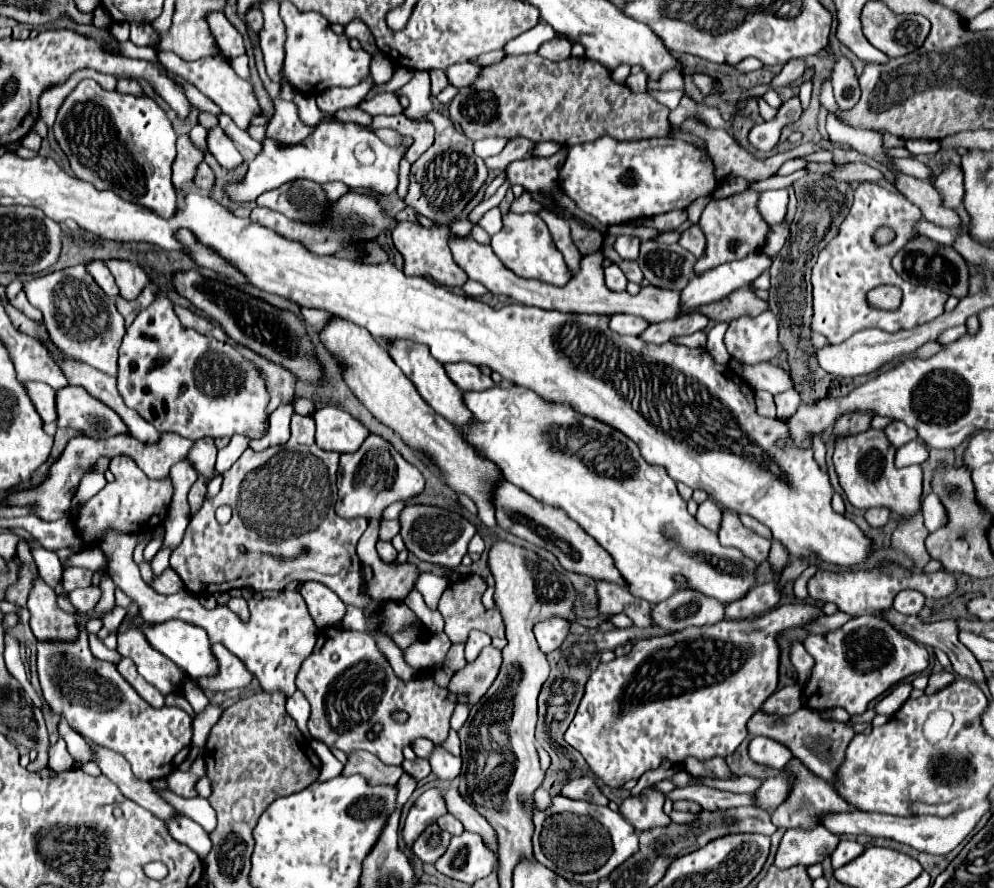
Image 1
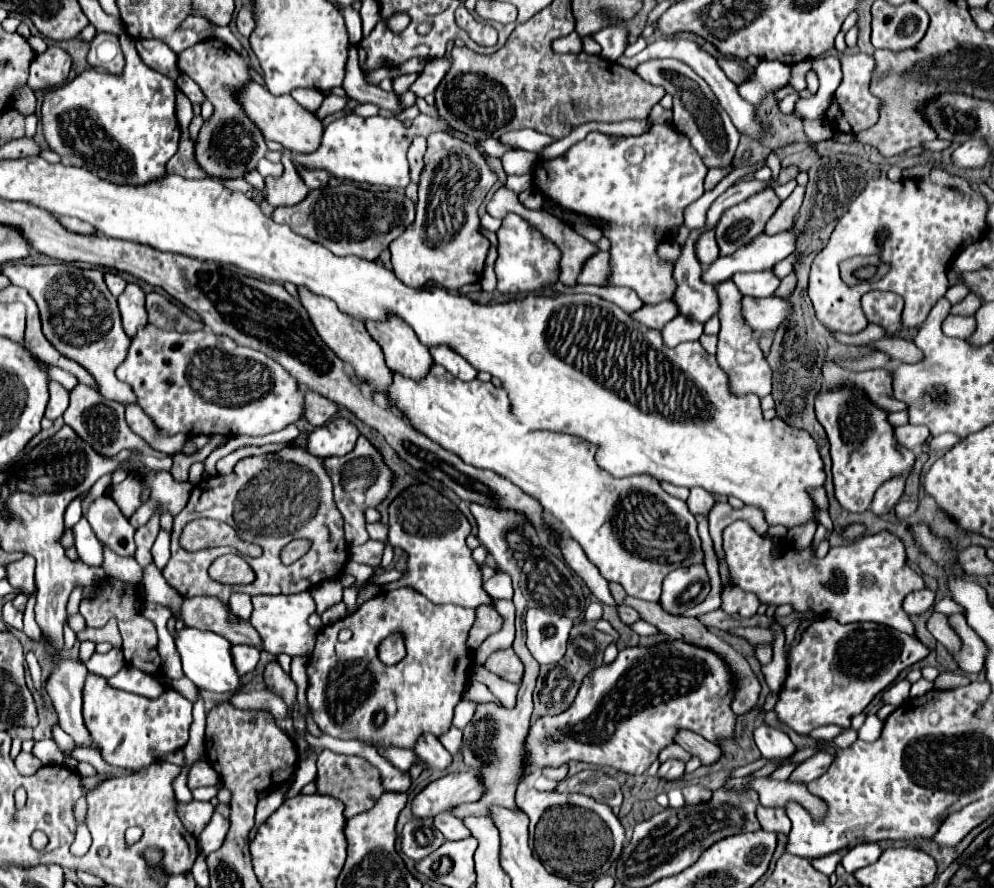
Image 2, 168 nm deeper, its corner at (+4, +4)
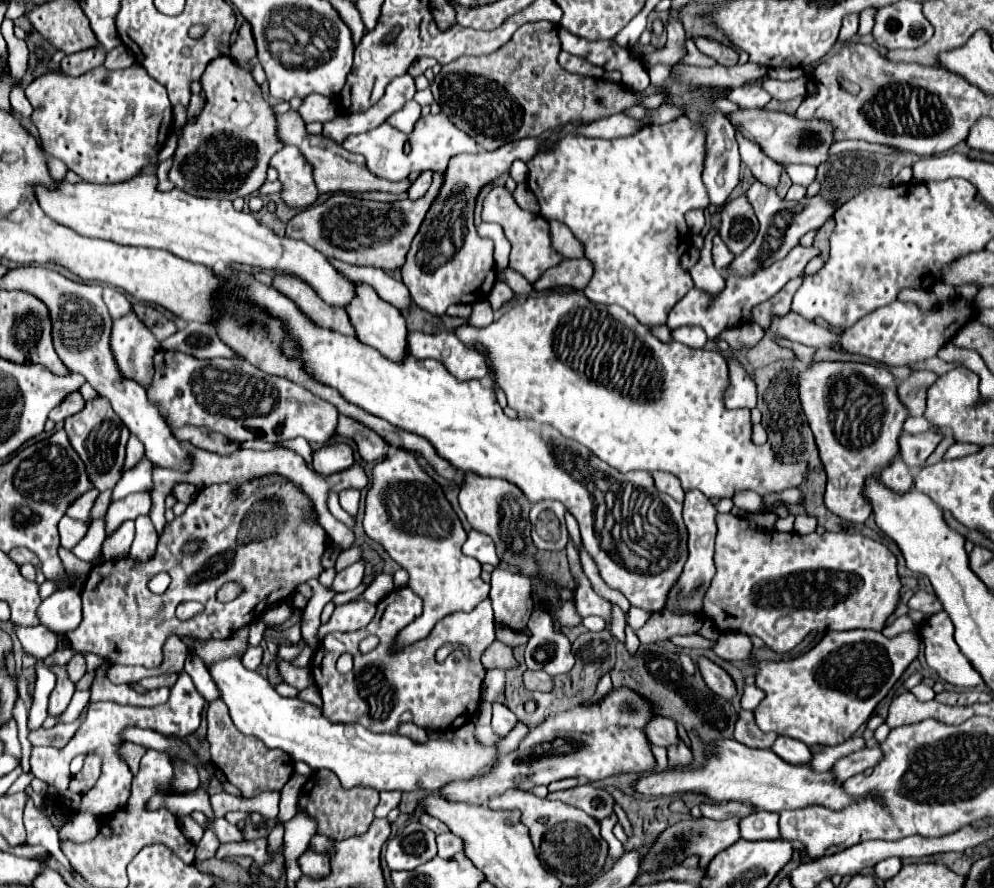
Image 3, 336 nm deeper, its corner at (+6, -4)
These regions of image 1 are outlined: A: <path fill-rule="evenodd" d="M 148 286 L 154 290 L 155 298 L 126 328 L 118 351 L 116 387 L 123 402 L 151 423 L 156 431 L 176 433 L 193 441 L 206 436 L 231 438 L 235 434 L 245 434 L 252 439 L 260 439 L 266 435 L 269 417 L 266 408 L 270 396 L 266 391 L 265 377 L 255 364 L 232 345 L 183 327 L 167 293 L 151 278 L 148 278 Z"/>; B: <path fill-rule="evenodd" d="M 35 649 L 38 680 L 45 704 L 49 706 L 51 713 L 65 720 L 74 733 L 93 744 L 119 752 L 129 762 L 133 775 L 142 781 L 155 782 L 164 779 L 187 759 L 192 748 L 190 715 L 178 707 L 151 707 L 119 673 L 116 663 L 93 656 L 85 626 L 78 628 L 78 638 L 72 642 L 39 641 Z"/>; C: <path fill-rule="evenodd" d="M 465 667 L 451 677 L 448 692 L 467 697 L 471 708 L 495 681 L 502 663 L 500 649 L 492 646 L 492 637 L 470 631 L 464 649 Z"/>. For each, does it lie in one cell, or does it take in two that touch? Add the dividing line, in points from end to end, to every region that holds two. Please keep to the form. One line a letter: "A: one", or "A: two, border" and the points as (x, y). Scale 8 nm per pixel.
A: one
B: one
C: two, border (491, 645), (485, 646), (473, 660), (467, 662)

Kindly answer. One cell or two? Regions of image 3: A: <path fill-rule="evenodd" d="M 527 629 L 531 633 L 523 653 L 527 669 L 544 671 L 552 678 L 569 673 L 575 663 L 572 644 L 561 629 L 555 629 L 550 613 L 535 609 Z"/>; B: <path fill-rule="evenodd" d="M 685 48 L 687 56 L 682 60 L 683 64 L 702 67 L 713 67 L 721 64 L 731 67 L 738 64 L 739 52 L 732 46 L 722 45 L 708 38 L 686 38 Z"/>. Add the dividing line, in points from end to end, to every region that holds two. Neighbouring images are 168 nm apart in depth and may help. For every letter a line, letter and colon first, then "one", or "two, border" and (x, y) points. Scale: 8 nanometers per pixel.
A: one
B: two, border (693, 39), (694, 44), (702, 52), (711, 56), (717, 63)

